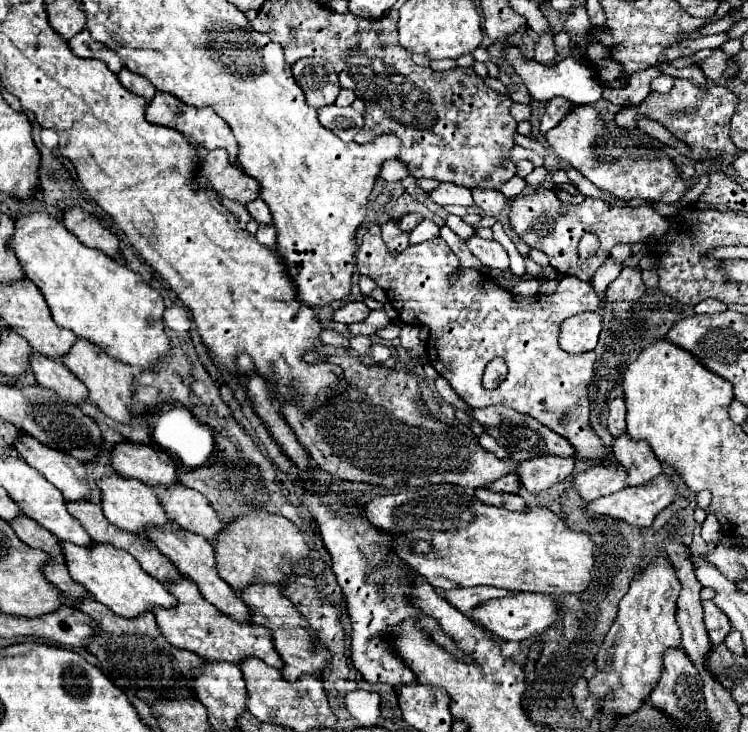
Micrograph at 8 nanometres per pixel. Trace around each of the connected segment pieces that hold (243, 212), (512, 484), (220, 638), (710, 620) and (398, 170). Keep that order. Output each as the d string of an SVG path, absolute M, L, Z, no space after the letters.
M220 198L220 202L222 202L222 206L224 206L228 212L232 212L232 214L236 216L240 230L246 230L246 224L250 222L250 214L248 214L248 210L246 210L244 206L240 206L240 204L228 200L228 198Z
M508 474L508 476L502 476L502 478L498 478L498 480L490 482L490 484L486 484L484 488L492 490L492 492L508 492L508 494L514 492L514 494L516 494L518 488L520 488L520 482L518 482L516 474Z
M180 576L176 582L168 582L168 592L178 600L176 606L172 608L152 608L156 616L156 624L160 628L160 634L176 648L186 648L198 654L204 660L214 660L214 662L242 662L244 658L260 658L272 668L282 668L284 662L280 662L280 656L276 654L276 648L272 646L272 634L264 630L264 626L252 626L250 622L234 622L220 610L216 610L208 600L202 598L198 592L198 586L186 578Z
M706 600L702 602L702 606L704 606L704 626L708 630L708 638L712 640L712 644L720 644L732 630L728 616L722 614L722 610L714 604L714 600Z
M392 158L392 160L388 160L388 162L384 162L380 166L380 174L378 176L382 180L386 180L386 182L398 182L398 180L402 180L402 178L408 176L408 168L400 160Z

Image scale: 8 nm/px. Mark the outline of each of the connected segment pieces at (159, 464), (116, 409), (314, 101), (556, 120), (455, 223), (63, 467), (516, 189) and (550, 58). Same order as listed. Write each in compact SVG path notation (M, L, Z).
M120 442L112 448L110 464L118 474L136 478L148 486L176 484L176 464L160 448L150 448L136 442Z
M78 338L74 342L74 346L60 358L60 362L64 362L70 368L70 372L74 372L76 378L80 378L86 384L88 398L108 418L112 418L116 422L124 422L124 424L132 422L132 414L128 410L130 408L130 400L132 400L132 392L134 392L134 386L132 386L134 384L132 366L116 362L114 358L108 358L108 354L100 346L84 340L84 338Z
M302 58L292 66L296 84L306 94L306 102L312 108L322 108L334 104L340 84L334 68L324 58Z
M552 98L546 102L546 112L542 116L542 122L540 122L540 132L546 134L550 128L558 126L564 116L574 108L572 102L568 102L566 98Z
M448 216L448 220L446 220L446 226L460 238L460 240L468 240L468 238L472 238L474 236L474 228L472 226L468 226L466 222L462 222L458 216Z
M28 434L18 438L14 448L26 460L26 464L30 464L50 484L54 484L66 500L84 500L90 494L86 468L82 462L76 462L76 458L60 450L52 450Z
M514 176L514 178L510 178L510 180L506 180L498 190L506 196L506 198L516 198L516 196L520 196L522 194L522 190L526 188L526 181L524 178L520 178L520 176Z
M540 36L536 48L534 48L534 60L544 64L544 66L554 66L556 58L556 50L554 50L554 42L550 36Z

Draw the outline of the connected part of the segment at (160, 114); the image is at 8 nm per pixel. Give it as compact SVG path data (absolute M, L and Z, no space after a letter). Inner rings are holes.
M156 92L156 98L152 100L152 104L148 104L146 110L146 120L152 124L160 124L160 126L168 126L178 130L180 134L184 134L186 138L190 138L192 142L196 142L198 146L204 146L206 150L216 150L216 148L224 148L228 152L230 164L238 166L236 162L236 154L238 154L238 144L236 138L230 130L230 126L212 110L212 108L192 108L186 106L184 102L180 102L176 96L172 94L160 94Z

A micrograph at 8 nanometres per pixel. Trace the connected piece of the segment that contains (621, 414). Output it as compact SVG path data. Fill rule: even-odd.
M616 398L610 404L610 416L608 416L608 430L614 438L626 434L626 406L624 398Z

